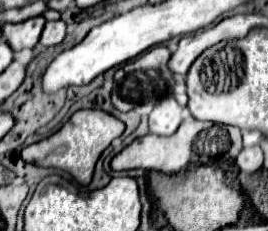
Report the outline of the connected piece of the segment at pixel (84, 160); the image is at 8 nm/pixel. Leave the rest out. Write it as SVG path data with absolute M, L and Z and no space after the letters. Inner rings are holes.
M77 110L55 134L49 138L35 142L31 146L25 146L21 156L25 162L43 166L43 168L61 168L69 172L81 186L87 186L93 176L93 168L103 154L103 150L125 130L125 124L117 120L115 116L103 112L103 110Z

